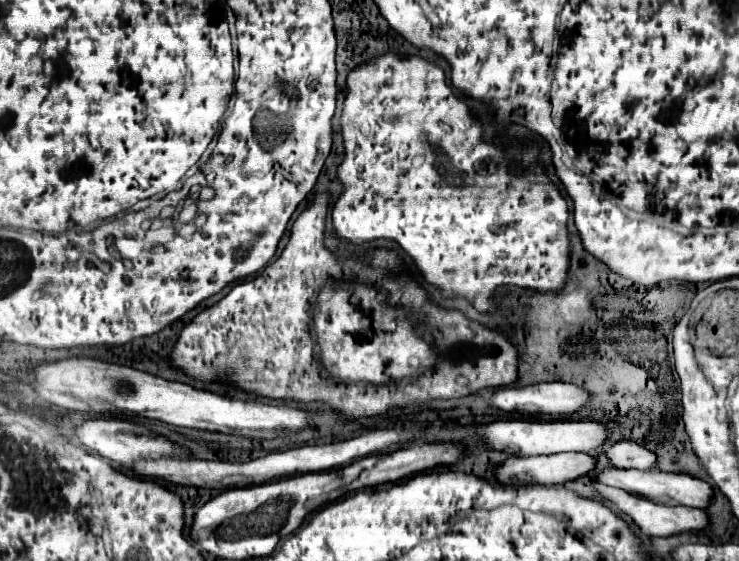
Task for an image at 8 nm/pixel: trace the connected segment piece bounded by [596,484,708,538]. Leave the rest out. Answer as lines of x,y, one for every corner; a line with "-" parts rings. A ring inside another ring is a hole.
596,484
596,488
602,492
604,498
612,500
624,514
628,514
634,524
648,536
656,536
656,538
668,538
674,534
682,534
682,532
702,532
708,526
708,514
704,510
698,508
686,508
686,506
664,506
664,504
656,504
650,502
646,498
636,498
634,494
628,494
620,488
612,488
612,486
604,486
604,484

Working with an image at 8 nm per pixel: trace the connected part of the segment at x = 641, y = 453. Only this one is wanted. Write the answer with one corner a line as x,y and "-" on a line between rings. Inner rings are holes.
618,442
606,448
610,464
616,468
638,468
650,470
656,464
656,452
636,444
636,442

